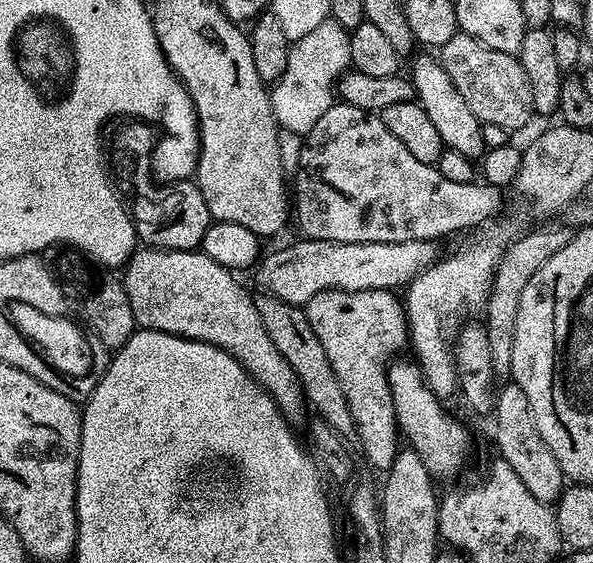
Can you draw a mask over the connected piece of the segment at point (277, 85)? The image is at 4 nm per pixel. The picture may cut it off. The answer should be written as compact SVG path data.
M328 18L290 45L287 66L283 74L272 83L269 93L272 115L280 129L304 136L328 108L335 104L334 84L352 65L349 36L350 31L336 20Z

